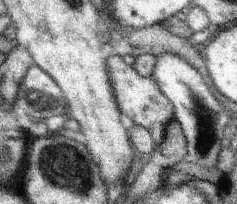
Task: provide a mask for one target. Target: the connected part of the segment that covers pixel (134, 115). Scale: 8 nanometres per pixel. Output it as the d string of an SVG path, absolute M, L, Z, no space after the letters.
M111 54L107 62L120 110L125 112L131 124L137 124L147 129L153 136L155 143L158 144L164 138L164 131L167 129L168 123L175 117L175 108L172 106L172 102L160 90L159 84L152 75L148 77L139 76L133 65L130 66L123 62L123 57Z

